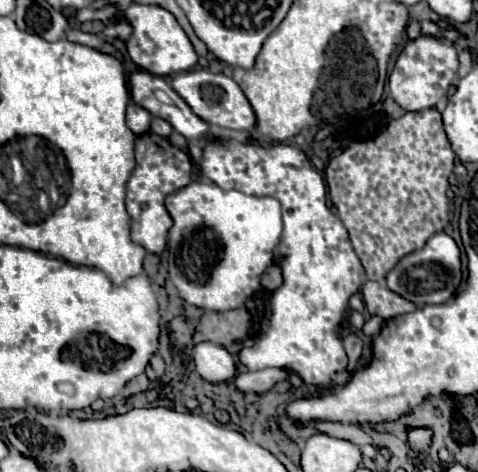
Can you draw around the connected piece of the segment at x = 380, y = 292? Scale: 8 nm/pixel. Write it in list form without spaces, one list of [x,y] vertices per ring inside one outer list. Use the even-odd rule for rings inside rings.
[[[374,281],[364,283],[362,295],[364,295],[364,303],[370,315],[380,315],[384,319],[392,319],[392,317],[398,317],[402,313],[410,313],[416,309],[414,303],[402,299],[400,295],[392,293],[390,289]]]

